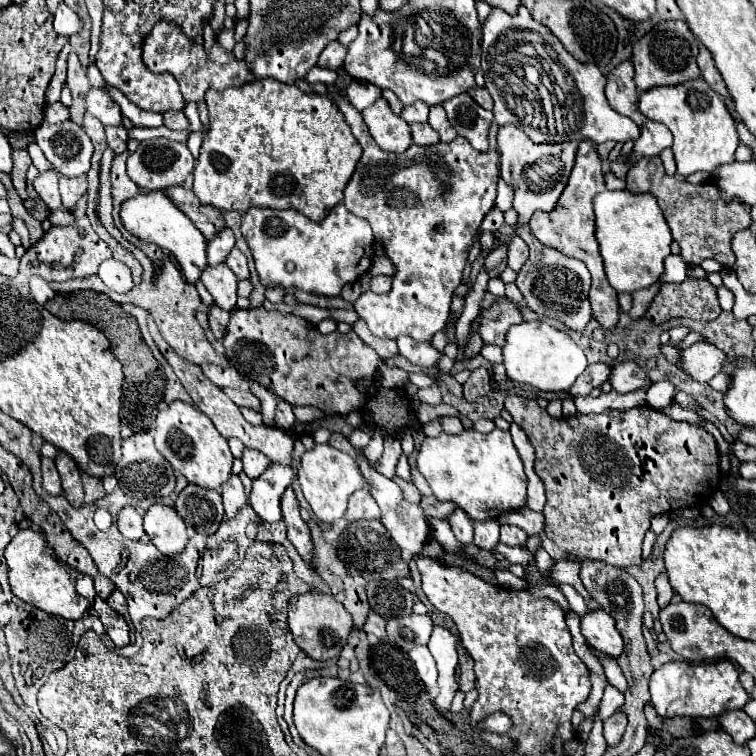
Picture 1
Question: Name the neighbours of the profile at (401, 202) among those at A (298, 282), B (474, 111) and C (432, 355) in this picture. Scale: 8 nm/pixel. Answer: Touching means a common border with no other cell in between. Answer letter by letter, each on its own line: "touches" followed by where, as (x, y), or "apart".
A: touches (361, 217)
B: touches (471, 144)
C: touches (413, 337)

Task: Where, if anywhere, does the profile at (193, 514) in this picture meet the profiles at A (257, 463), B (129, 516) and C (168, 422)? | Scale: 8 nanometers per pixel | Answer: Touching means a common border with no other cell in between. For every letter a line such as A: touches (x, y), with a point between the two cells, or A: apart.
A: apart
B: apart
C: touches (204, 486)

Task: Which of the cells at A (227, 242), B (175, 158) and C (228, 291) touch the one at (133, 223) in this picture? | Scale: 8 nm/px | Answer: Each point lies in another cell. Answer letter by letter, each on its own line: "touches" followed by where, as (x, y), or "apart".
A: touches (206, 254)
B: touches (152, 191)
C: touches (202, 273)

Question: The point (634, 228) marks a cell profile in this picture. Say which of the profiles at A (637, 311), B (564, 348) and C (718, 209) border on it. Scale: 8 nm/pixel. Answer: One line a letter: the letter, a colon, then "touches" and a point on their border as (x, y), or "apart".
A: touches (646, 287)
B: apart
C: touches (661, 211)

